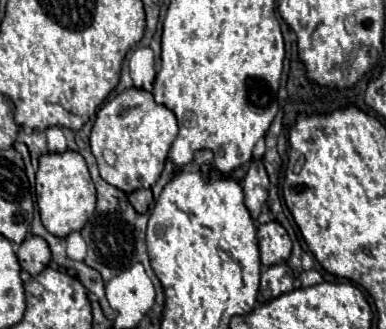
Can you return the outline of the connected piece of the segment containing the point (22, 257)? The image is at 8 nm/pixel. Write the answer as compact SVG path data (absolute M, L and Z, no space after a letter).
M29 235L19 245L17 259L21 263L21 269L27 271L31 277L35 277L35 275L39 275L51 263L51 251L49 251L45 239Z

